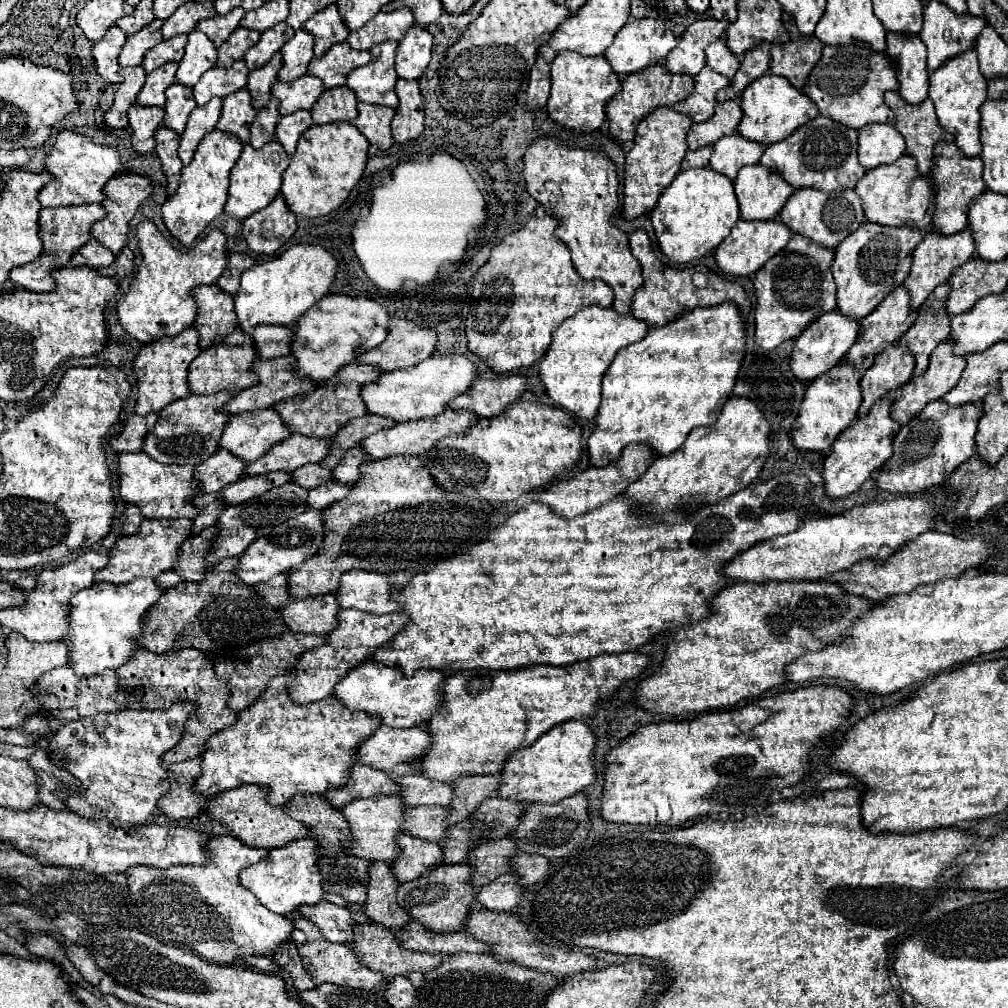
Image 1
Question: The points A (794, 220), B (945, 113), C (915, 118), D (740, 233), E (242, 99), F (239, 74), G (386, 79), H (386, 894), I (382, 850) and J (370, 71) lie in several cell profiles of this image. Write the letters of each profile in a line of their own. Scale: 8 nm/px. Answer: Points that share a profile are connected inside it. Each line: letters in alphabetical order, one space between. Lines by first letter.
A
B
C
D
E
F
G J
H
I

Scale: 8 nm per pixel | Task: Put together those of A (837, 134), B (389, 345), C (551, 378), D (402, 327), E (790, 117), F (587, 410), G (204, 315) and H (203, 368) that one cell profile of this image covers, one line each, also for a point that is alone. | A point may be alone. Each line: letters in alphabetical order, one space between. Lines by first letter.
A
B D
C F
E
G
H

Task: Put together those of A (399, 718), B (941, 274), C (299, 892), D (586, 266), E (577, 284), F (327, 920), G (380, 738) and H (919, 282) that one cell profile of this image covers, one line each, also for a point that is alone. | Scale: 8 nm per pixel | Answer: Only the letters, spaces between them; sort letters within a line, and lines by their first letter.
A
B H
C
D
E
F
G

